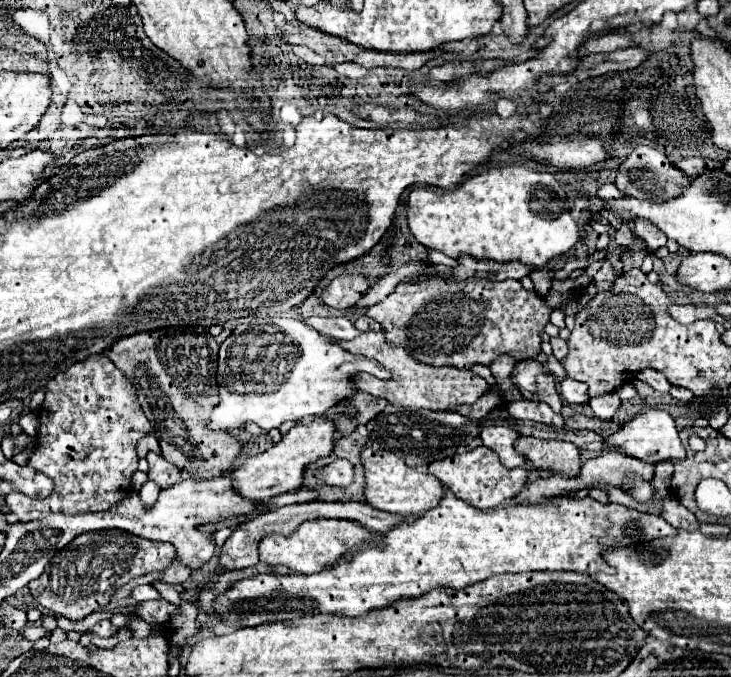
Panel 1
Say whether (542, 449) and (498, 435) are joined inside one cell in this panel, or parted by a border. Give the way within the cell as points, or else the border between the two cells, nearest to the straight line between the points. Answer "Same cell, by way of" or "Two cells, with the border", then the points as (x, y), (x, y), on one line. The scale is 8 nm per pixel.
Two cells, with the border (521, 435), (515, 441), (514, 446), (521, 455), (524, 455), (526, 460), (531, 462), (531, 469)

